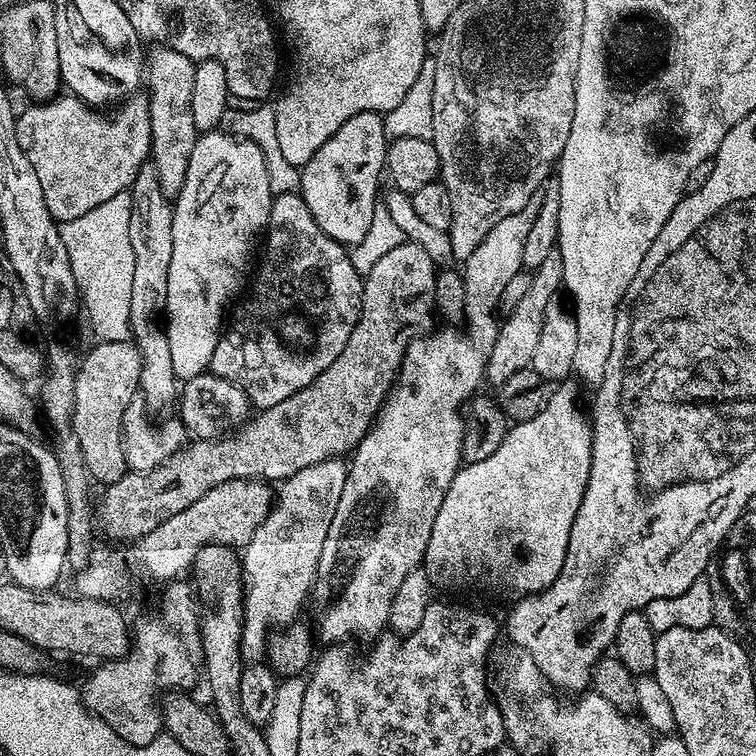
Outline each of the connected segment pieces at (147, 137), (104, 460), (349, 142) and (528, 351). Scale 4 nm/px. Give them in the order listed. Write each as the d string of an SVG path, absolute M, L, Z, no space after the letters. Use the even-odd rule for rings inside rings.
M60 94L47 102L36 102L16 117L16 137L18 146L30 158L38 182L42 182L42 198L46 198L46 210L58 222L67 222L82 218L94 206L110 202L114 194L131 189L134 178L145 167L152 150L150 118L148 117L148 97L144 94L132 94L119 105L120 113L113 120L99 116L84 101L71 94Z
M104 338L88 353L83 353L74 382L72 432L82 448L91 479L100 486L118 482L128 472L126 454L122 450L122 414L130 406L130 398L140 386L142 358L131 339Z
M378 112L354 114L336 133L306 162L300 173L300 187L314 222L327 236L345 246L354 246L370 230L374 210L378 206L376 183L385 171L384 159L388 153L390 138L384 129L384 118Z
M553 254L531 273L532 281L529 290L518 300L514 310L499 321L496 329L494 350L488 355L486 369L487 383L499 386L510 378L510 374L518 374L518 370L529 367L534 358L534 350L538 350L538 342L542 338L542 326L546 318L546 306L550 306L557 299L556 291L561 291L564 282L564 263L558 254Z

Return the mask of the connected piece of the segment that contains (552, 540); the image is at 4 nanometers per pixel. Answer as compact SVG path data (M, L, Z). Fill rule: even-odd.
M564 382L559 385L560 388L556 393L547 397L544 408L538 413L534 414L534 418L529 420L521 420L513 423L508 428L505 437L502 438L501 445L494 450L494 454L490 454L488 458L482 458L482 462L474 462L473 464L465 463L454 474L454 482L450 482L450 490L446 490L446 498L442 498L442 506L438 506L438 518L434 518L434 530L430 530L430 542L426 546L426 554L424 555L423 570L428 575L428 580L437 589L440 588L464 588L467 584L473 584L476 588L493 588L496 592L513 592L513 597L519 598L521 596L532 596L536 592L541 592L550 587L554 582L554 578L558 578L558 574L562 570L562 562L566 562L566 546L570 542L570 526L574 526L574 518L578 514L578 506L582 506L582 498L586 494L586 482L590 478L590 466L592 465L592 425L589 417L580 409L580 404L576 401L576 388L577 385L572 382Z

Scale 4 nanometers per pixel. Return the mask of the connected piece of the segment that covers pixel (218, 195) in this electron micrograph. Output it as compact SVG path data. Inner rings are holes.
M227 130L205 132L197 139L194 154L190 154L190 166L186 169L186 182L182 182L182 190L172 204L172 257L170 278L166 282L166 331L170 342L170 362L177 381L183 382L209 371L214 346L218 346L222 335L226 309L233 303L232 295L240 287L245 287L244 275L252 260L252 243L259 232L261 235L267 229L273 195L266 158L253 140L241 140Z

